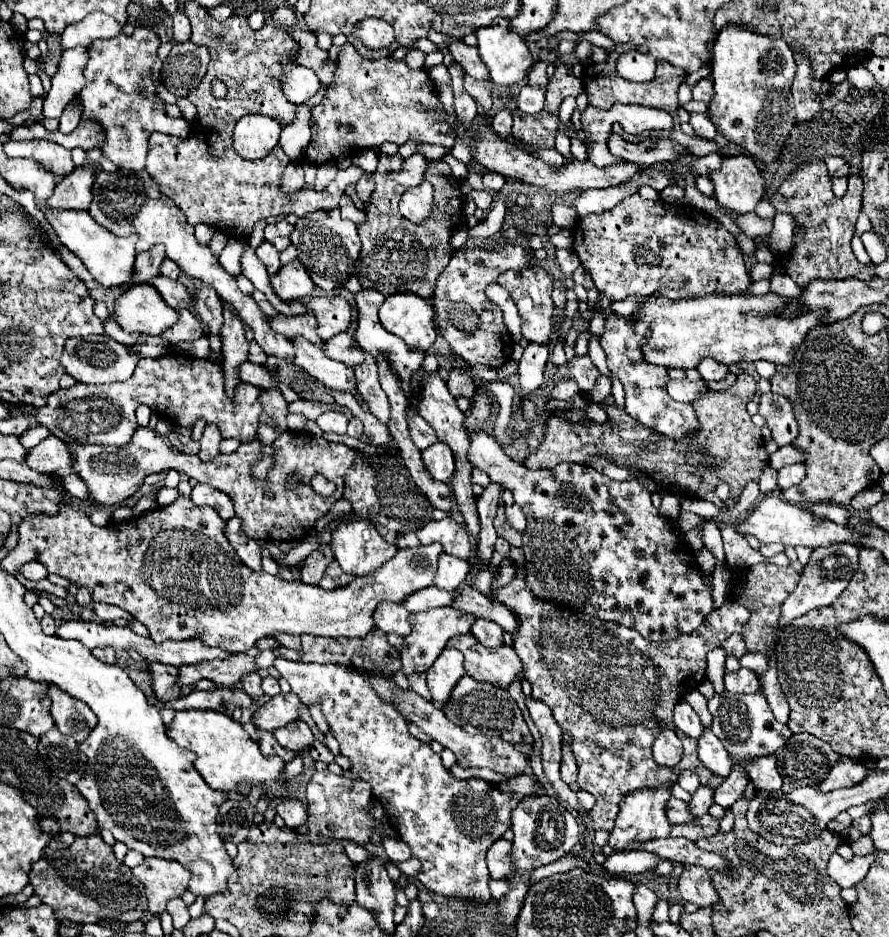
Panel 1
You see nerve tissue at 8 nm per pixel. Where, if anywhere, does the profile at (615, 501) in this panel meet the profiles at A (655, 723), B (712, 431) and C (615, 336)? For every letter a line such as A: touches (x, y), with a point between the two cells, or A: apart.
A: touches (603, 620)
B: touches (553, 466)
C: apart

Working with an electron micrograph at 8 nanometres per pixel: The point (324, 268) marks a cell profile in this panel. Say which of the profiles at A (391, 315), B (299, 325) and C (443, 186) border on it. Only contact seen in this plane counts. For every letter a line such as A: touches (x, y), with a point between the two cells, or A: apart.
A: apart
B: apart
C: touches (360, 249)

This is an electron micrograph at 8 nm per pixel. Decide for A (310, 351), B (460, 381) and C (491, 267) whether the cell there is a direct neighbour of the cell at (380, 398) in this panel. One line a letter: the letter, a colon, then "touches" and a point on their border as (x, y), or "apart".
A: touches (354, 380)
B: apart
C: apart

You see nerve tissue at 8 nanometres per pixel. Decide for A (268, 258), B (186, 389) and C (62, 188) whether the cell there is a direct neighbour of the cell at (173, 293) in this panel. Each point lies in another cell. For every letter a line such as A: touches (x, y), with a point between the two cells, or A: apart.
A: apart
B: apart
C: apart

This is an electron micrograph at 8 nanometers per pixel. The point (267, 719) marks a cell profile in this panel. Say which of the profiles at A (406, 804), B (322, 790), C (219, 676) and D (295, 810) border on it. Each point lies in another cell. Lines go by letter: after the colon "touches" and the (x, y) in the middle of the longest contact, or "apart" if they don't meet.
A: touches (297, 696)
B: apart
C: apart
D: apart

